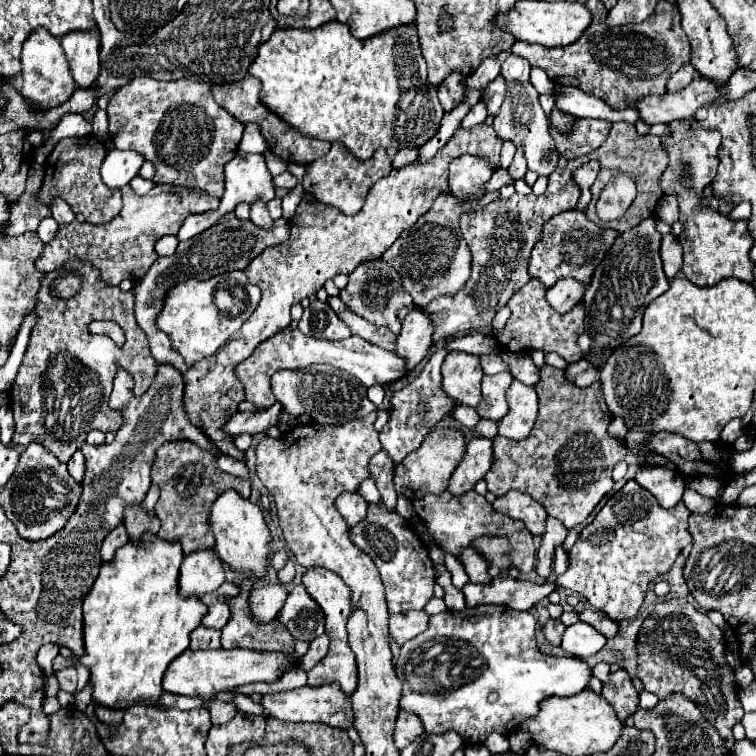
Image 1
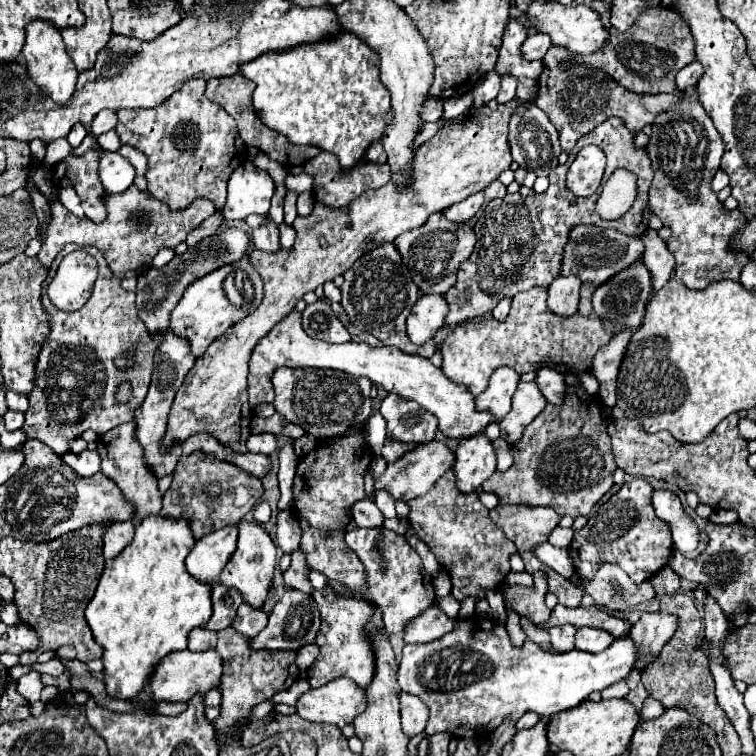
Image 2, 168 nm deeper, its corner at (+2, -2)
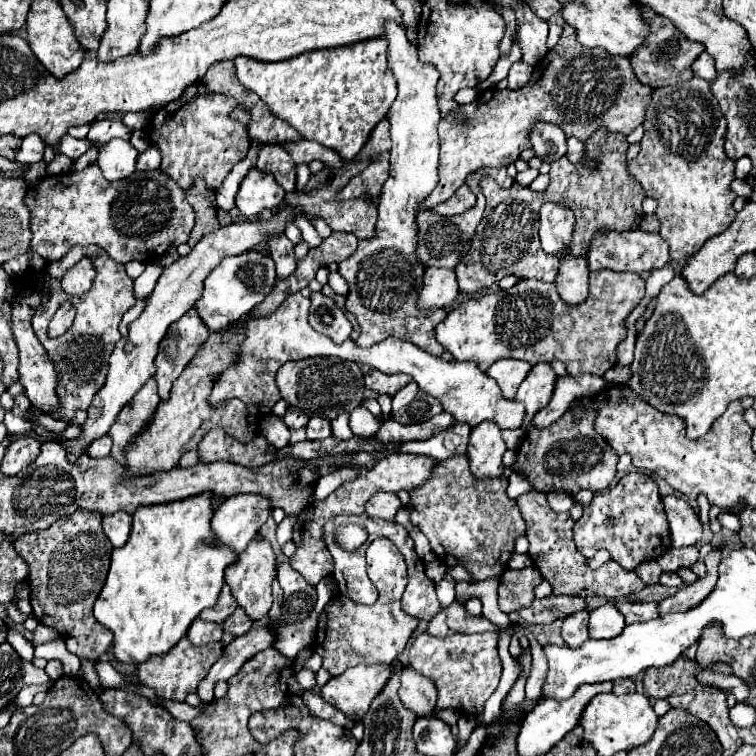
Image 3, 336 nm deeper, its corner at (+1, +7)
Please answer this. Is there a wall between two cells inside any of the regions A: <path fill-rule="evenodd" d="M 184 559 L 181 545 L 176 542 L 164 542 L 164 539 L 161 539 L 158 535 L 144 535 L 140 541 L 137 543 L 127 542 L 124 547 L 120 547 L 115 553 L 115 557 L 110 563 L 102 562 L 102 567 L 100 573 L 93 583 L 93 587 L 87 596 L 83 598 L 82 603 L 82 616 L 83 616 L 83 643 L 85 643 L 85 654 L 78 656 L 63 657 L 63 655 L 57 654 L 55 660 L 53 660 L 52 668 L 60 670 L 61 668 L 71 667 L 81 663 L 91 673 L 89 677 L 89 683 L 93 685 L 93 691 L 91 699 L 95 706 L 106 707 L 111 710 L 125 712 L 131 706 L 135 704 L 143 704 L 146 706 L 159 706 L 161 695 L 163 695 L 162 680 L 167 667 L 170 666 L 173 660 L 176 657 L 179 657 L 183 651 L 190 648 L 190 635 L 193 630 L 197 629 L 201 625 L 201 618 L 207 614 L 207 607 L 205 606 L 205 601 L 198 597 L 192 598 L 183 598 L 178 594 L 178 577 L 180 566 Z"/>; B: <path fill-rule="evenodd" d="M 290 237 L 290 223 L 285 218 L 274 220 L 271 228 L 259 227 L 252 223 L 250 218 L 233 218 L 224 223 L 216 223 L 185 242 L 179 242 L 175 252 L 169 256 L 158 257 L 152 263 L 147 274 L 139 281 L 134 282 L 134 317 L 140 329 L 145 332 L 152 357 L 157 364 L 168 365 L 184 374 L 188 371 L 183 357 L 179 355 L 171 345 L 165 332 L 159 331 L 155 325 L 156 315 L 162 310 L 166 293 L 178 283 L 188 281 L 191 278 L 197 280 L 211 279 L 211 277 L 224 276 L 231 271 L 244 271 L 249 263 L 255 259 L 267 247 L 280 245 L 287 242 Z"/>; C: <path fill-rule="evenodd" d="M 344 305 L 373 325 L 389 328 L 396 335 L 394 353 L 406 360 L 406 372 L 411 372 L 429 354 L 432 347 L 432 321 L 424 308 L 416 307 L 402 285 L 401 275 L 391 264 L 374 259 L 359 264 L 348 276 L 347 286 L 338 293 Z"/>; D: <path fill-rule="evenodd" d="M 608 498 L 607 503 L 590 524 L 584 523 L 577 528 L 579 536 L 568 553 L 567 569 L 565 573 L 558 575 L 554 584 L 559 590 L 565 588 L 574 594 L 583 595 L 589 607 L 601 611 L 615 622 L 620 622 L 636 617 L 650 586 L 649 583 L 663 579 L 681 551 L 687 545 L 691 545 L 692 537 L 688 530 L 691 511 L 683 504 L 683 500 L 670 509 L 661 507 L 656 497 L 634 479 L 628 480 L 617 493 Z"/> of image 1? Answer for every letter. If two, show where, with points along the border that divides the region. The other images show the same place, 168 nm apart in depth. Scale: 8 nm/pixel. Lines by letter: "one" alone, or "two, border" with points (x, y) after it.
A: one
B: one
C: two, border (415, 306), (402, 319), (397, 335)
D: one

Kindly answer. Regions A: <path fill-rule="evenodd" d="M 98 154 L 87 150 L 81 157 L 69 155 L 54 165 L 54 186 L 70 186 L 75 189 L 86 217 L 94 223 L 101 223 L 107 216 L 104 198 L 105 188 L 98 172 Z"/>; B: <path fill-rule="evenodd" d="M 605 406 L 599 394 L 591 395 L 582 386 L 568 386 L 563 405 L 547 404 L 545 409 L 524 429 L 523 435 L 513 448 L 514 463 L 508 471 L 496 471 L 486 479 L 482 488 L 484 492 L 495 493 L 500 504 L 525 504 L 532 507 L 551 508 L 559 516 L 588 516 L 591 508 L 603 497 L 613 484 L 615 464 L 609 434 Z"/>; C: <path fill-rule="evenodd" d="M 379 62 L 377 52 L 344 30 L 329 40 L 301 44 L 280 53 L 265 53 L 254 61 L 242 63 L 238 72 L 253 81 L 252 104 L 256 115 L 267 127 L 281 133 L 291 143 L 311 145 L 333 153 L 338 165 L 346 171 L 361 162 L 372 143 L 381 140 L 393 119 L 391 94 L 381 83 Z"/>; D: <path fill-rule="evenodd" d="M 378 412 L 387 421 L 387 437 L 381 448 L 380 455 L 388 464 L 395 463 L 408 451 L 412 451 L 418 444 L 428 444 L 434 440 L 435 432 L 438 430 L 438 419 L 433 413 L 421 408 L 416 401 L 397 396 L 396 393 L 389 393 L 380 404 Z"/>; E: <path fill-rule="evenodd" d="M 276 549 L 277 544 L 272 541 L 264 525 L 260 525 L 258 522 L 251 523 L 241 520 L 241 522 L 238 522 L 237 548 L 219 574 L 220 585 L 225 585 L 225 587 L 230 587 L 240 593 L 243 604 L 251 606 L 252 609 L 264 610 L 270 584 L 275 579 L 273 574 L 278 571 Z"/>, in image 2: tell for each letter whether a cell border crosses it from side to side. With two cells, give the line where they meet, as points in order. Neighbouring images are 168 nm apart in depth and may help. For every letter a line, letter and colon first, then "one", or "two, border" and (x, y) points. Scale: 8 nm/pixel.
A: one
B: one
C: one
D: two, border (387, 436), (391, 439), (417, 444)
E: one

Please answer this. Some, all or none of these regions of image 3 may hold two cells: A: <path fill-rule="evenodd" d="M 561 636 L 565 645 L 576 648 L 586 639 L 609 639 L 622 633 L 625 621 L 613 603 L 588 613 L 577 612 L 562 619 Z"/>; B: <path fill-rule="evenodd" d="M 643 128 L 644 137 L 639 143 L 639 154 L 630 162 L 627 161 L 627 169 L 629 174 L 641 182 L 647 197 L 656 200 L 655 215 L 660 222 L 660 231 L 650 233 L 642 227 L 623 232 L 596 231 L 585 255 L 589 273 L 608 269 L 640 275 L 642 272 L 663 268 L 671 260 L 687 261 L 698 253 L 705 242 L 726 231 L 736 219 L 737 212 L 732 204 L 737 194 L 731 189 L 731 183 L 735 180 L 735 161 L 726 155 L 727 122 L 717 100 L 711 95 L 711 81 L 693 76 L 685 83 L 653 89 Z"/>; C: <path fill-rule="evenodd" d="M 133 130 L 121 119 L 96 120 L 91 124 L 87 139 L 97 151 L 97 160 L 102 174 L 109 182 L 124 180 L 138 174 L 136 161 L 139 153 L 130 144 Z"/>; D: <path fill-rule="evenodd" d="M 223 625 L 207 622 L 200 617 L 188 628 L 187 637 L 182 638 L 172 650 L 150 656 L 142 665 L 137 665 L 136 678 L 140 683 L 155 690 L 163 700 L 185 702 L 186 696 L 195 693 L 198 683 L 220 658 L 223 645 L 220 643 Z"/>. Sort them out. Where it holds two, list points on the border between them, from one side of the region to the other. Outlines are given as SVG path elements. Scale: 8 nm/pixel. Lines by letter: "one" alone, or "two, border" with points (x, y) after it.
A: two, border (589, 613), (586, 620), (586, 631), (589, 638)
B: two, border (659, 233), (666, 243), (671, 259)
C: two, border (128, 141), (113, 139), (94, 146)
D: two, border (186, 637), (194, 645), (201, 645), (209, 641), (219, 641)

